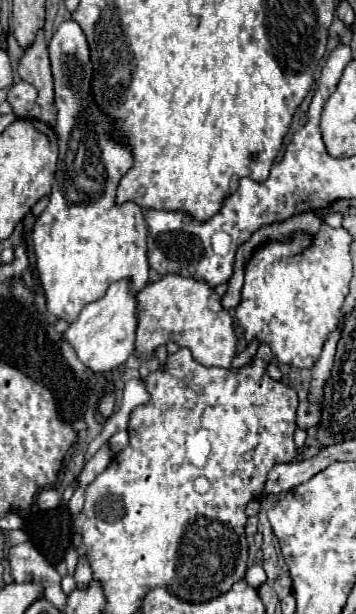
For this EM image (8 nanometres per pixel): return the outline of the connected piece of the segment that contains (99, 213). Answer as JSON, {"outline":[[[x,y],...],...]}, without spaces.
{"outline":[[[68,19],[68,21],[62,21],[58,25],[58,29],[54,31],[52,39],[50,39],[50,45],[48,45],[48,51],[50,51],[50,63],[52,63],[52,75],[54,75],[54,105],[56,105],[56,135],[58,135],[58,147],[60,147],[60,157],[58,157],[58,167],[56,167],[56,183],[52,185],[52,193],[50,193],[50,203],[48,207],[44,209],[44,213],[38,217],[36,225],[34,225],[34,231],[32,231],[32,241],[34,241],[34,255],[36,255],[36,269],[38,269],[38,277],[40,277],[40,283],[42,283],[42,289],[44,289],[44,297],[46,297],[46,309],[50,315],[56,315],[58,319],[64,319],[68,323],[76,321],[78,313],[82,311],[84,305],[104,297],[106,289],[124,279],[124,277],[130,277],[132,279],[132,293],[138,293],[146,283],[148,283],[148,261],[146,261],[146,235],[148,235],[148,227],[146,227],[146,221],[144,221],[144,215],[142,215],[142,207],[128,201],[128,203],[122,203],[118,205],[116,203],[116,187],[118,187],[118,181],[124,177],[124,173],[132,167],[134,163],[134,157],[132,157],[132,149],[126,141],[122,139],[114,139],[112,131],[116,129],[116,119],[110,117],[108,113],[104,113],[100,109],[100,105],[96,105],[94,97],[92,97],[92,73],[94,73],[94,65],[90,61],[90,49],[88,49],[88,43],[86,43],[86,37],[84,37],[84,31],[80,29],[80,25],[76,25],[74,19]]]}

